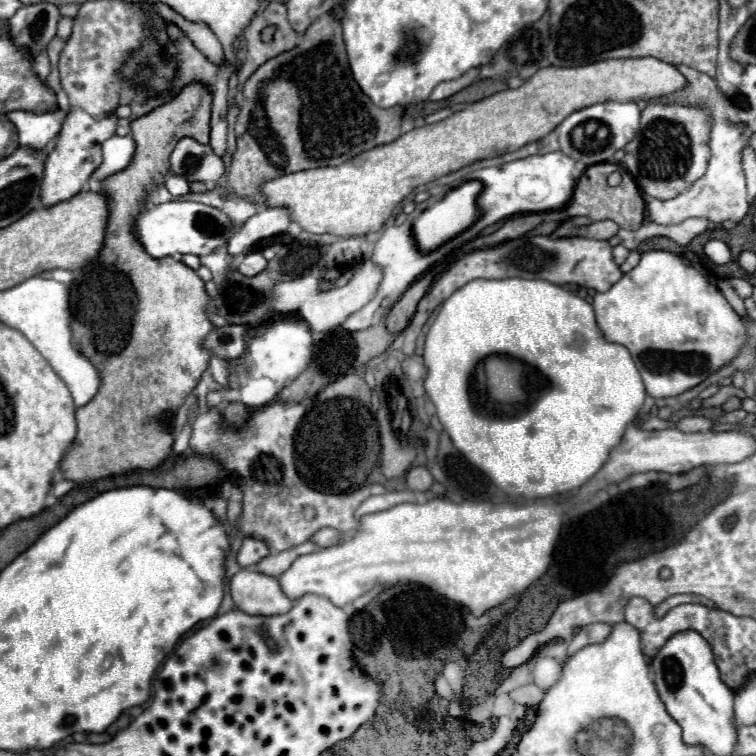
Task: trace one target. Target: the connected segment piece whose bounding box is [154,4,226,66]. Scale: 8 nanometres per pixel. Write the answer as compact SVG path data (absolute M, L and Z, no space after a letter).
M154 4L158 8L158 12L162 14L162 18L168 18L170 22L174 22L176 26L180 26L186 36L192 40L192 44L216 66L224 66L226 64L226 56L224 56L224 48L218 40L218 36L206 26L206 24L198 24L198 22L190 22L186 18L182 18L178 12L174 12L172 8L164 6L164 4Z

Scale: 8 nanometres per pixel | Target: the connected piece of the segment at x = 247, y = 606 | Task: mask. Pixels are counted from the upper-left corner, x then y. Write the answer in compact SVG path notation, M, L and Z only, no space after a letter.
M242 568L230 578L230 594L238 610L250 616L276 616L292 608L278 578Z

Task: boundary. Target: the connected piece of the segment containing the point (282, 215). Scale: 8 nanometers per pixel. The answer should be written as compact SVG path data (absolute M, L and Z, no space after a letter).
M266 208L254 214L234 236L228 240L228 254L240 256L252 250L252 246L264 236L274 236L286 232L290 226L288 212L284 208Z

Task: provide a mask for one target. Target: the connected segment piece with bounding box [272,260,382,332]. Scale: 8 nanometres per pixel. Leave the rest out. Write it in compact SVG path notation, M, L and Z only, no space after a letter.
M366 260L362 264L362 268L354 274L354 278L344 286L344 288L334 288L328 292L320 292L318 290L318 278L308 274L302 276L298 280L290 280L290 282L280 282L274 286L274 302L272 308L282 312L282 314L294 314L298 310L298 314L312 326L312 330L332 330L336 326L340 326L352 312L360 310L376 292L376 286L382 278L382 272L378 266L374 266L370 260Z

